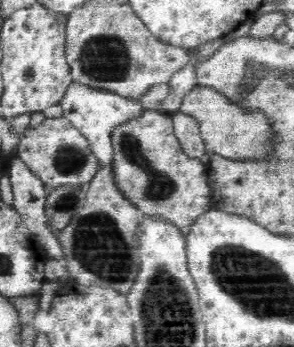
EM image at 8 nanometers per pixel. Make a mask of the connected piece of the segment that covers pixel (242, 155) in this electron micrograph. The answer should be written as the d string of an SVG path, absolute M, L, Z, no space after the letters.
M197 86L190 89L180 103L178 113L190 117L198 123L200 136L203 138L207 151L221 157L241 160L261 156L266 152L265 143L269 131L260 113L242 113L234 105L230 105L212 89Z

